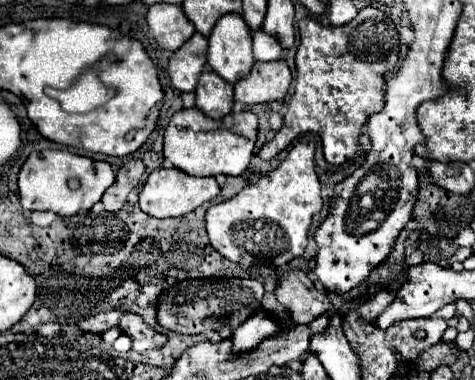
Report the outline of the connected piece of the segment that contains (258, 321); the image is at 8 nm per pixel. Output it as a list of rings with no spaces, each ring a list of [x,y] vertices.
[[[255,313],[235,329],[235,333],[231,337],[233,349],[235,351],[249,351],[249,349],[257,347],[263,339],[267,339],[267,335],[277,335],[283,329],[285,327],[277,319],[273,319],[265,313]]]

